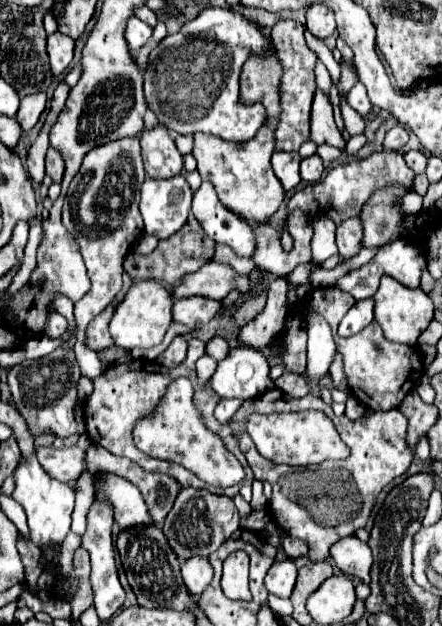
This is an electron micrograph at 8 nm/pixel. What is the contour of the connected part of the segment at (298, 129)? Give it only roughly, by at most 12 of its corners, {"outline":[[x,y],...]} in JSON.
{"outline":[[281,20],[271,40],[283,66],[275,150],[309,140],[317,54],[305,26]]}

